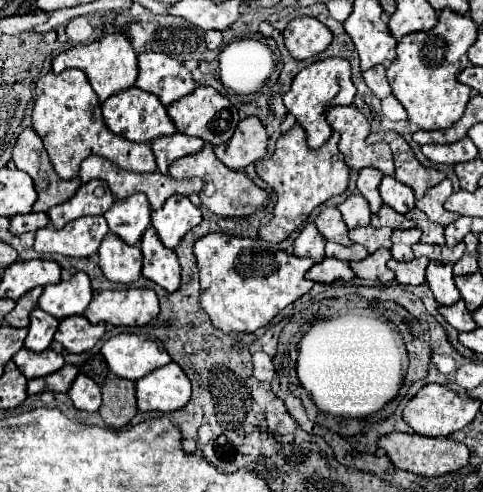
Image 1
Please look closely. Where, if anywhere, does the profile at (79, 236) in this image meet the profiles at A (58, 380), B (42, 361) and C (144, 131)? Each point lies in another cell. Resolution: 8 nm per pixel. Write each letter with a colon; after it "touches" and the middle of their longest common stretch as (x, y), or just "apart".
A: apart
B: apart
C: apart

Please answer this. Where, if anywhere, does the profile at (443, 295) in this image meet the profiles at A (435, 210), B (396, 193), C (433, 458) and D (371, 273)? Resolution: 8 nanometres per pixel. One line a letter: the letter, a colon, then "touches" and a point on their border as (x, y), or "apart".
A: apart
B: apart
C: apart
D: apart

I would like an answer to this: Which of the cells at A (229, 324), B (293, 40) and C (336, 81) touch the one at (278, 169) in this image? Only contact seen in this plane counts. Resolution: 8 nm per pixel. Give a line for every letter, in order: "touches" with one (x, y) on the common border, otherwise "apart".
A: touches (265, 240)
B: apart
C: touches (306, 137)

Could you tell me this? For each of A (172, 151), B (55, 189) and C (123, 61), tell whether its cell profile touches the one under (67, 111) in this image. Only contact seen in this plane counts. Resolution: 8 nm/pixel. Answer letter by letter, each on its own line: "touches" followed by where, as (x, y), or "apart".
A: touches (154, 156)
B: touches (49, 159)
C: touches (86, 77)

